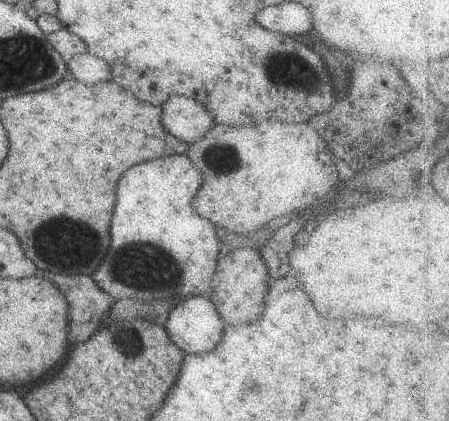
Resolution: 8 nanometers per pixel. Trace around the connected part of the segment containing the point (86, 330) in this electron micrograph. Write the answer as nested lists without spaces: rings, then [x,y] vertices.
[[[41,273],[51,281],[69,302],[69,344],[85,342],[107,316],[114,299],[103,292],[89,275],[59,276]]]

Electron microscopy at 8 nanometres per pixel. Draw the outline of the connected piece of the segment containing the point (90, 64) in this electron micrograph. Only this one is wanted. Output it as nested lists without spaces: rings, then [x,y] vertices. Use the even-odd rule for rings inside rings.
[[[91,53],[75,55],[66,62],[67,72],[83,84],[95,84],[112,80],[109,65]]]

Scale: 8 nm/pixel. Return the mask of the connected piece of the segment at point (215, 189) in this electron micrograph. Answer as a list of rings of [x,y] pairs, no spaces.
[[[266,120],[254,125],[215,123],[201,138],[188,146],[185,154],[202,174],[201,186],[191,199],[191,206],[196,213],[212,222],[216,228],[223,228],[227,233],[241,234],[239,238],[247,240],[256,230],[264,228],[267,222],[278,216],[301,210],[305,206],[309,209],[323,201],[341,184],[335,167],[337,157],[307,122]]]

